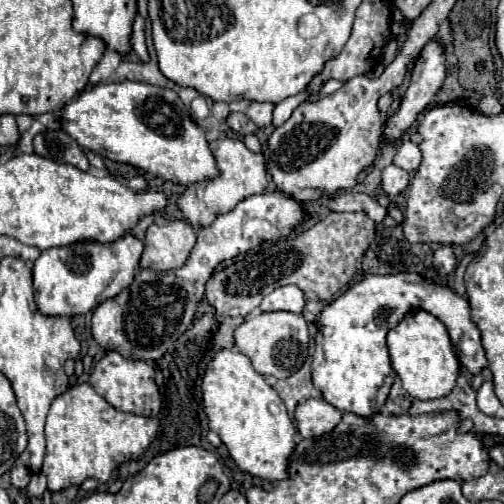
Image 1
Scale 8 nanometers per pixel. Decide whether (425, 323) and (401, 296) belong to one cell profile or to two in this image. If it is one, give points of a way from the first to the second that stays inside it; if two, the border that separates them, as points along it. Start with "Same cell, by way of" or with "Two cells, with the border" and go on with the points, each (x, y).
Two cells, with the border (386, 339), (389, 330), (401, 322), (407, 312), (421, 309), (426, 310), (429, 314), (433, 314), (433, 316), (436, 316), (445, 324), (455, 350)

